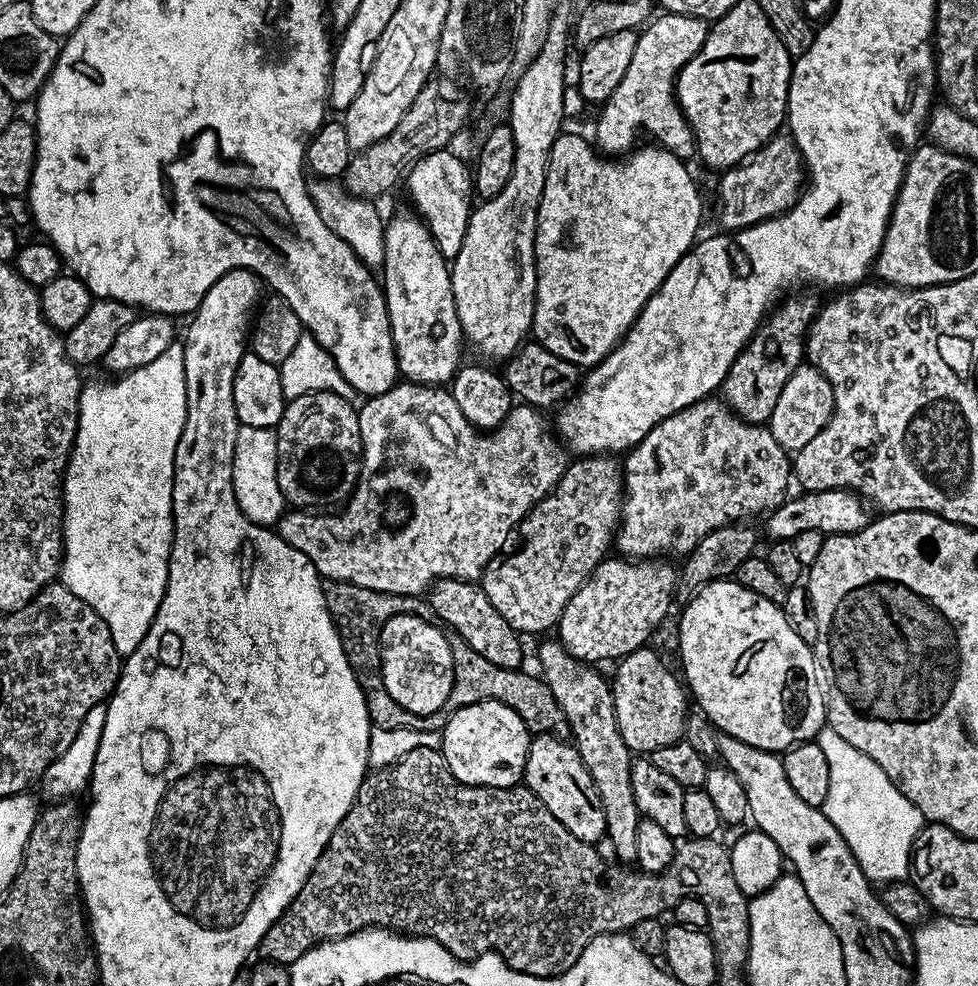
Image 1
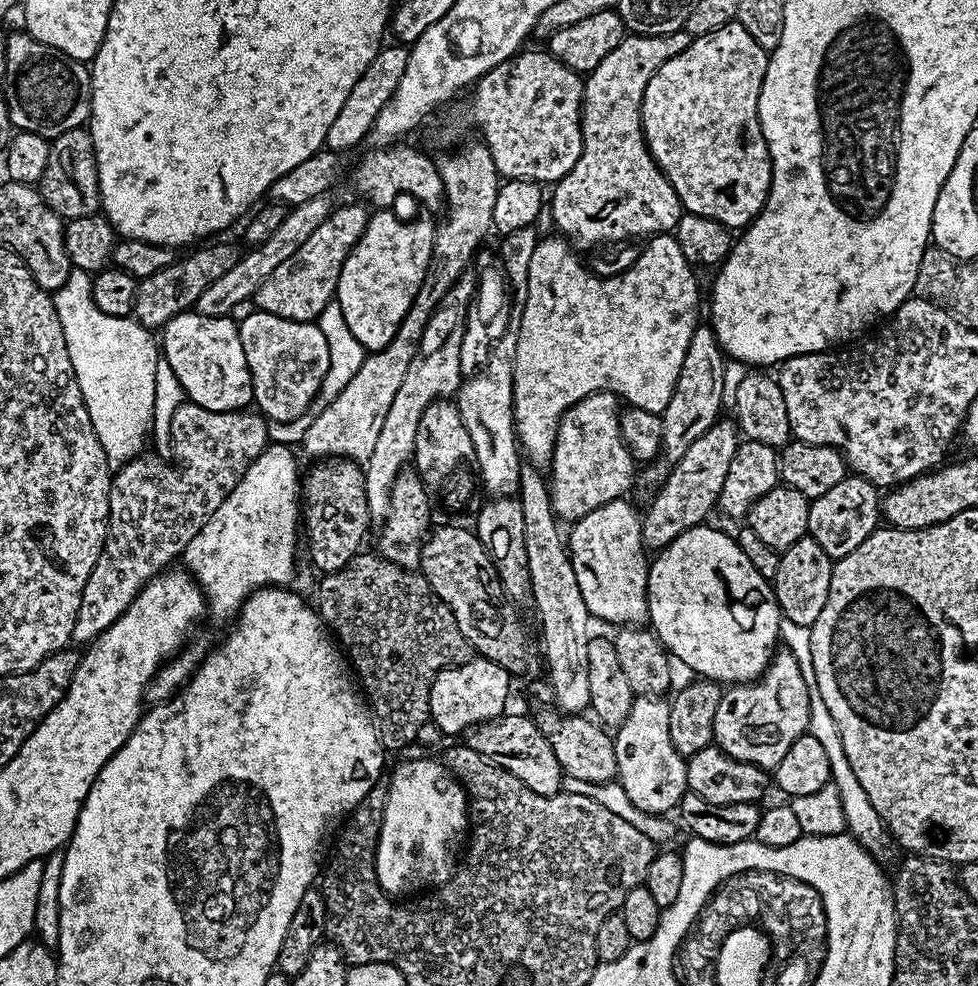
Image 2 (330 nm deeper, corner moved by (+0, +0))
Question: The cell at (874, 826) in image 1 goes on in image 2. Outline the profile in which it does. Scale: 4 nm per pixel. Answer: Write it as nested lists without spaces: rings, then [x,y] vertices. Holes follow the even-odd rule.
[[[781,619],[780,634],[783,647],[794,654],[794,658],[802,670],[802,678],[806,680],[806,686],[809,688],[810,718],[808,719],[808,732],[814,738],[818,738],[818,743],[826,750],[826,758],[830,758],[831,783],[836,784],[838,794],[841,795],[847,831],[856,843],[861,844],[872,855],[877,864],[888,866],[892,859],[894,859],[893,861],[897,859],[896,852],[898,853],[898,848],[888,828],[882,822],[878,810],[874,810],[874,806],[870,806],[870,798],[866,798],[866,790],[862,790],[858,778],[854,778],[854,770],[850,770],[850,762],[846,762],[846,750],[842,750],[842,738],[838,734],[838,726],[834,726],[834,718],[830,718],[830,710],[826,707],[826,702],[822,702],[822,694],[818,694],[818,690],[815,688],[816,675],[814,674],[812,651],[810,650],[812,630],[806,626],[798,626],[794,622]]]

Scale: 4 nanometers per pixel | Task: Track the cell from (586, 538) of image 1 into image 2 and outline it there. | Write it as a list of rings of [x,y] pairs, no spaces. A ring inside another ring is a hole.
[[[697,326],[690,338],[690,346],[686,346],[686,358],[682,358],[682,370],[678,374],[678,382],[672,391],[670,402],[662,413],[664,421],[664,442],[662,445],[662,458],[657,458],[647,465],[644,472],[644,480],[653,486],[664,483],[668,476],[670,466],[678,463],[682,454],[690,450],[690,446],[706,430],[710,430],[713,424],[722,416],[722,386],[723,370],[726,357],[711,327]]]

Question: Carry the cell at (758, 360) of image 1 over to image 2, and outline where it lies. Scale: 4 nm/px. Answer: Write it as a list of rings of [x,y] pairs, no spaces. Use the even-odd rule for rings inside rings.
[[[721,418],[682,454],[678,463],[671,465],[664,483],[659,485],[660,493],[653,498],[648,513],[645,511],[642,516],[640,532],[644,535],[645,549],[662,549],[686,530],[701,527],[707,521],[704,519],[717,507],[722,482],[726,482],[730,462],[734,462],[736,447],[741,442],[735,423]]]

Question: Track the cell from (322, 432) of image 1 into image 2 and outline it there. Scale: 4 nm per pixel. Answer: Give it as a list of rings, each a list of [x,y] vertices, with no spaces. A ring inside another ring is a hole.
[[[328,458],[323,461],[321,468],[316,468],[308,477],[302,480],[302,500],[308,503],[308,509],[303,509],[302,524],[308,527],[308,556],[320,574],[337,572],[346,566],[361,551],[360,543],[368,532],[368,499],[364,485],[363,467],[355,460],[343,458]]]

